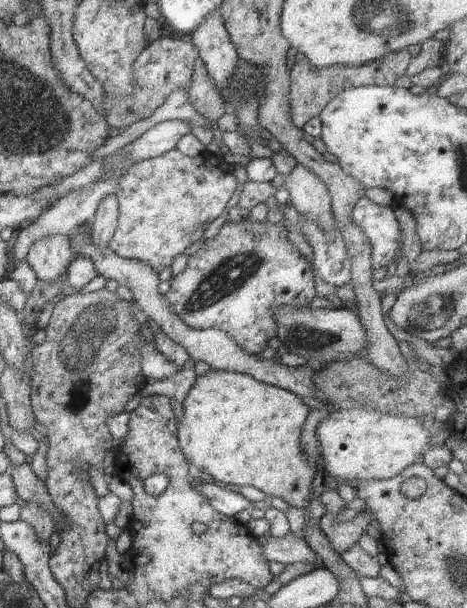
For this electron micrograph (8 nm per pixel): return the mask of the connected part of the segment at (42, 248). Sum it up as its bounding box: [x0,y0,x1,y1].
[26,235,77,281]

